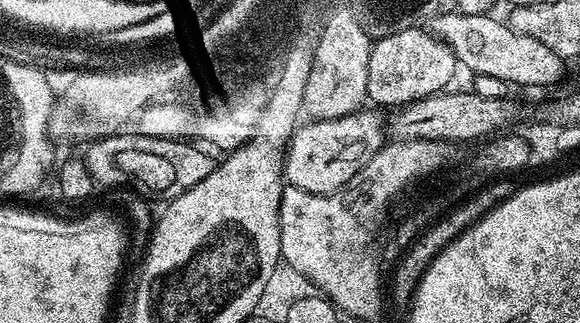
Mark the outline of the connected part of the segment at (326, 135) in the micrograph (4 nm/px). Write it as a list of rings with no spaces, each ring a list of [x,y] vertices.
[[[363,108],[359,112],[352,112],[340,119],[312,120],[310,124],[299,125],[285,149],[285,181],[293,188],[324,195],[342,188],[354,174],[358,174],[359,170],[366,166],[367,162],[370,162],[371,158],[374,158],[374,154],[384,145],[382,120],[379,114],[374,111],[376,110],[372,108]]]

